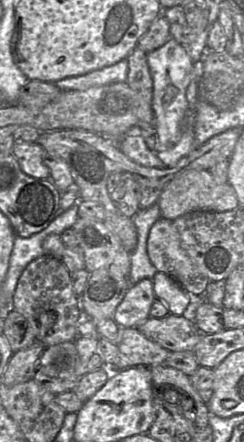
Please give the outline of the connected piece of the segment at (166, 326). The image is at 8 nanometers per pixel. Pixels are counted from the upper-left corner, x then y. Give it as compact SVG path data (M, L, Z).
M188 313L183 315L168 314L162 318L150 316L136 328L138 328L138 330L149 340L154 341L163 348L173 352L193 351L202 336L202 333L198 330Z

